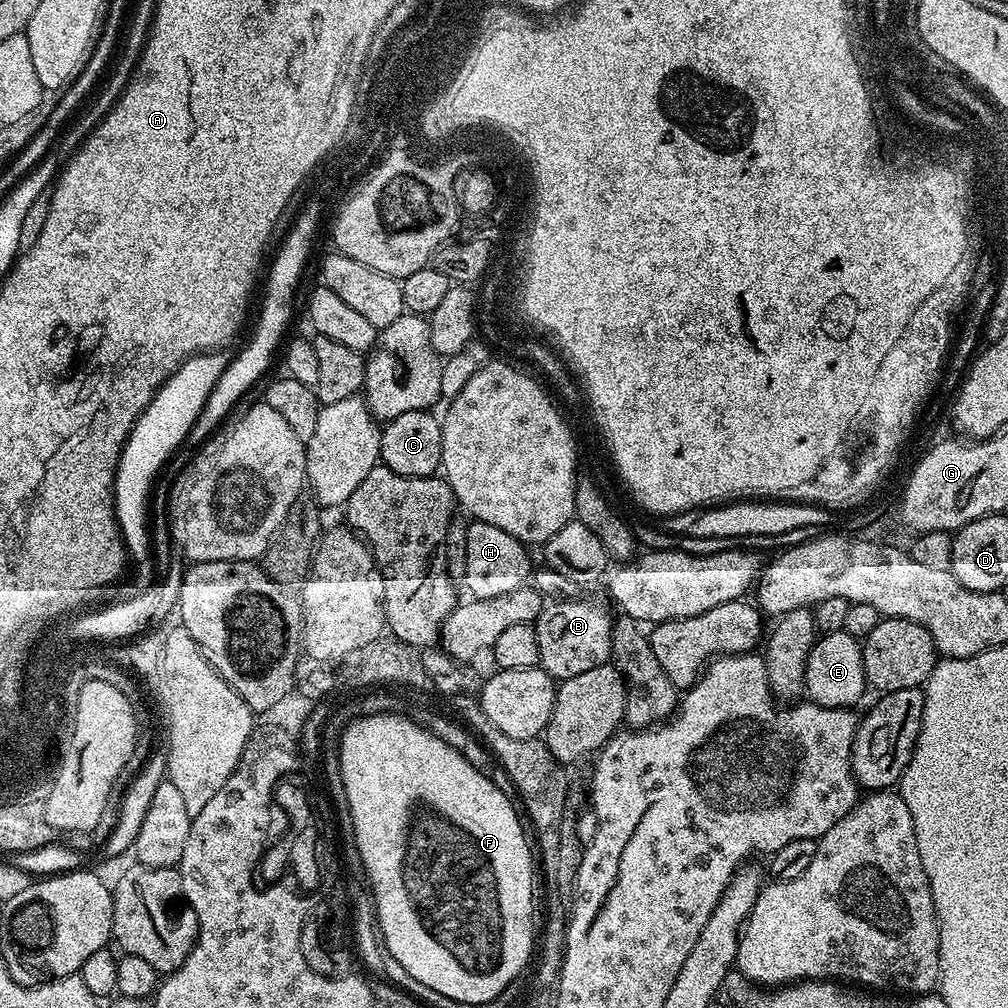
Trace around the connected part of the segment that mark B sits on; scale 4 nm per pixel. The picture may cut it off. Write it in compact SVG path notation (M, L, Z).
M561 599L549 603L540 611L534 625L538 638L539 667L545 668L557 682L607 664L612 656L613 614L592 600L582 599Z

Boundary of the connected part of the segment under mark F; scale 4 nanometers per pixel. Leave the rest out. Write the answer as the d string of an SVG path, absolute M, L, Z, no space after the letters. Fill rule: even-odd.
M377 712L375 716L362 716L348 725L340 740L340 774L342 786L346 790L346 800L350 804L350 815L353 818L358 854L361 855L362 866L368 884L372 887L372 897L376 903L376 917L380 923L380 936L384 939L384 945L390 950L390 954L394 954L394 958L398 962L402 962L402 966L415 980L430 986L430 990L438 990L438 994L446 994L446 998L454 998L454 1002L478 1004L488 1003L498 998L511 983L521 979L520 971L527 966L528 959L531 961L534 956L534 942L532 946L532 854L534 858L534 852L532 848L532 852L528 849L528 840L524 837L524 828L520 825L520 816L516 813L515 806L508 801L510 799L509 793L498 790L498 786L490 776L478 774L478 770L474 770L474 766L470 766L470 762L466 762L466 758L462 758L462 754L458 750L454 750L454 746L442 742L442 738L438 738L413 719L409 719L405 715L393 715L390 712Z

